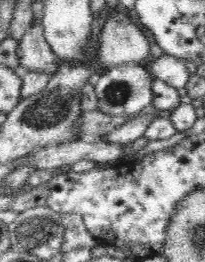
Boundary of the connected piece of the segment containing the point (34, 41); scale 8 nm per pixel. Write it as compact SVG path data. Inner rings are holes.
M33 19L22 41L18 41L18 58L24 71L39 71L52 76L59 69L60 61L45 38L42 20Z

